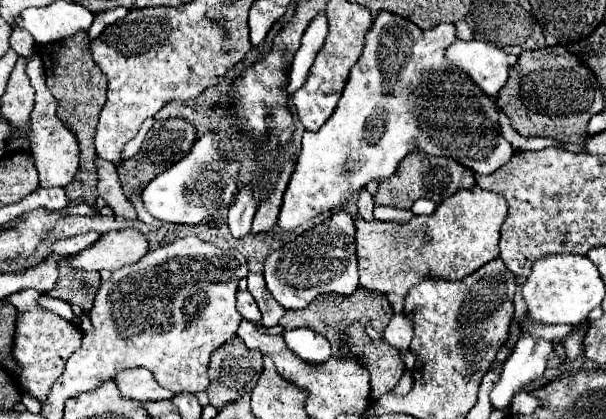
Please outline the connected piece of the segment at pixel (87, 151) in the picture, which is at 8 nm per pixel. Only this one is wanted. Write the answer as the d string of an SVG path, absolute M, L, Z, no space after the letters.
M78 32L68 40L58 40L46 46L38 46L40 58L46 70L46 86L58 102L58 118L74 132L80 144L80 168L70 184L64 186L68 202L82 200L88 206L96 206L96 168L94 168L94 134L98 124L98 114L106 102L106 74L96 66L88 52L86 32Z

